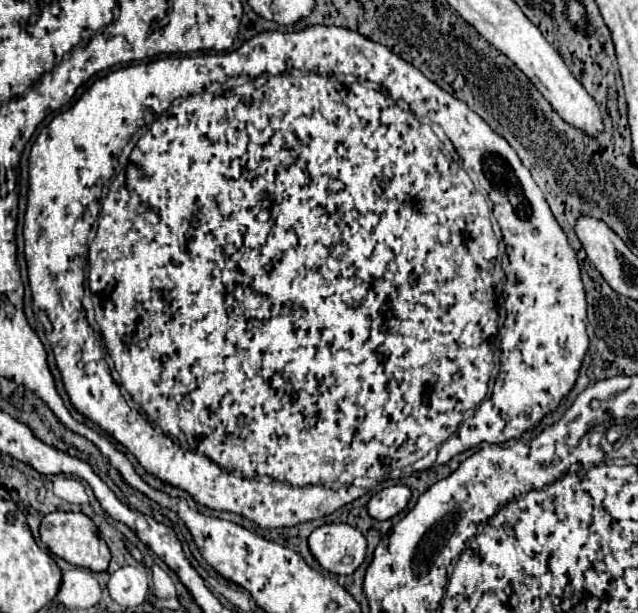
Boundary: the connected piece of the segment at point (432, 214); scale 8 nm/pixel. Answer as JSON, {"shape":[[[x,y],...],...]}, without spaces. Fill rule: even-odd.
{"shape":[[[316,25],[316,27],[308,27],[308,29],[304,29],[304,31],[298,31],[298,33],[282,33],[282,31],[264,31],[264,33],[258,33],[258,35],[256,35],[256,37],[252,37],[252,39],[250,39],[250,41],[246,41],[246,43],[244,43],[244,45],[242,45],[242,47],[240,47],[240,49],[236,49],[236,51],[232,51],[232,53],[220,53],[220,55],[196,55],[196,57],[164,57],[164,59],[156,59],[156,61],[148,61],[148,63],[138,63],[138,65],[130,65],[130,67],[122,67],[122,69],[116,69],[116,71],[112,71],[112,73],[110,73],[110,75],[106,75],[106,77],[102,77],[102,79],[98,79],[98,81],[96,81],[96,83],[94,83],[94,85],[92,85],[92,87],[90,87],[90,89],[88,89],[88,91],[86,91],[86,93],[84,93],[84,95],[82,95],[82,97],[80,97],[80,99],[78,99],[78,101],[76,101],[76,103],[74,103],[74,105],[72,105],[72,107],[70,107],[70,109],[68,109],[68,111],[64,111],[64,113],[60,113],[60,115],[58,115],[58,117],[54,117],[54,121],[52,121],[52,123],[50,123],[50,125],[46,125],[46,127],[44,127],[44,129],[42,129],[42,131],[40,131],[40,135],[38,135],[38,137],[36,137],[36,141],[34,141],[34,145],[32,145],[32,153],[30,153],[30,189],[28,189],[28,207],[26,207],[26,217],[24,217],[24,243],[26,243],[26,261],[28,261],[28,281],[30,281],[30,289],[32,289],[32,299],[34,299],[34,307],[36,307],[36,309],[44,309],[44,311],[46,311],[46,313],[48,313],[48,317],[50,317],[50,321],[52,321],[52,325],[54,325],[54,331],[52,331],[52,335],[50,335],[50,343],[52,343],[52,349],[54,349],[54,357],[56,357],[56,365],[58,365],[58,369],[60,369],[60,373],[62,373],[62,379],[64,379],[64,387],[66,387],[66,393],[68,393],[68,397],[70,397],[70,401],[72,401],[72,405],[74,405],[74,407],[76,407],[76,411],[78,411],[78,413],[82,413],[82,415],[84,415],[84,417],[86,417],[86,419],[90,419],[90,421],[94,421],[94,423],[96,423],[96,425],[98,425],[98,427],[102,427],[102,429],[104,429],[104,431],[106,431],[106,433],[108,433],[108,435],[112,435],[112,437],[114,437],[114,439],[116,439],[116,441],[120,441],[120,443],[122,443],[122,445],[124,445],[124,447],[126,447],[126,449],[128,449],[128,451],[130,451],[130,453],[132,453],[132,455],[134,455],[134,457],[136,457],[136,459],[138,459],[138,463],[140,463],[140,465],[142,465],[142,467],[144,467],[144,469],[146,469],[146,471],[148,471],[148,473],[150,473],[150,475],[154,475],[154,477],[158,477],[158,479],[162,479],[162,481],[164,481],[164,483],[170,483],[170,485],[174,485],[174,487],[180,487],[180,489],[184,489],[184,491],[188,491],[188,493],[190,493],[190,495],[192,495],[192,497],[194,497],[194,501],[196,501],[196,503],[202,503],[202,505],[206,505],[206,507],[210,507],[210,509],[216,509],[216,511],[230,511],[230,513],[238,513],[238,515],[244,515],[244,517],[246,517],[246,519],[250,519],[250,521],[254,521],[254,523],[258,523],[258,525],[260,525],[260,527],[262,527],[262,529],[274,529],[274,527],[294,527],[294,525],[298,525],[298,523],[304,523],[304,521],[312,521],[312,519],[320,519],[320,517],[324,517],[324,515],[332,515],[332,513],[334,513],[334,511],[336,511],[336,509],[340,509],[340,507],[344,507],[344,505],[346,505],[346,503],[352,503],[352,501],[354,501],[354,499],[358,499],[358,497],[362,497],[362,495],[364,495],[364,493],[366,493],[366,489],[358,489],[358,487],[350,487],[350,485],[352,485],[352,481],[354,481],[354,479],[356,479],[356,477],[370,477],[370,479],[378,479],[378,477],[382,477],[382,475],[384,475],[384,473],[388,473],[388,471],[390,471],[390,469],[400,469],[400,467],[406,467],[406,465],[412,465],[412,463],[414,463],[414,461],[418,461],[418,459],[422,459],[422,457],[424,457],[424,455],[428,455],[428,451],[430,451],[430,449],[432,449],[432,447],[440,447],[440,445],[442,445],[442,447],[440,447],[440,449],[438,449],[438,459],[436,459],[436,465],[442,465],[442,463],[448,463],[448,461],[450,461],[450,459],[452,459],[452,457],[454,457],[454,455],[458,455],[458,453],[464,453],[464,451],[466,451],[466,449],[472,449],[472,447],[476,447],[476,445],[480,445],[480,443],[482,443],[482,441],[486,441],[486,443],[504,443],[504,441],[510,441],[510,439],[520,439],[520,435],[522,435],[522,433],[524,433],[524,431],[528,431],[528,429],[532,429],[532,427],[534,427],[534,425],[536,425],[536,423],[538,423],[538,421],[540,421],[540,419],[542,419],[542,417],[544,417],[544,415],[546,415],[546,413],[550,413],[550,411],[554,411],[554,409],[556,409],[556,407],[558,407],[558,403],[560,403],[560,401],[562,401],[562,399],[564,399],[564,397],[566,397],[566,395],[568,395],[568,391],[570,391],[570,389],[572,389],[572,385],[574,385],[574,381],[576,381],[576,377],[578,377],[578,369],[580,369],[580,363],[582,363],[582,357],[584,357],[584,353],[586,353],[586,349],[588,349],[588,335],[586,335],[586,297],[584,297],[584,287],[582,287],[582,281],[580,281],[580,267],[578,267],[578,259],[576,259],[576,255],[574,255],[574,251],[572,251],[572,249],[570,249],[570,245],[568,245],[568,239],[566,239],[566,235],[564,235],[564,231],[562,231],[562,229],[560,229],[560,225],[558,225],[558,223],[556,223],[556,219],[554,219],[554,215],[552,215],[552,211],[550,211],[550,207],[548,207],[548,203],[546,203],[546,199],[544,199],[544,195],[542,195],[542,191],[540,191],[540,189],[538,189],[538,185],[536,185],[536,183],[534,183],[534,179],[532,179],[532,177],[530,177],[530,171],[528,171],[528,169],[526,169],[526,167],[524,167],[524,165],[522,165],[522,161],[520,161],[520,159],[518,159],[518,155],[516,155],[516,153],[514,153],[514,149],[512,149],[512,147],[510,147],[510,145],[508,145],[508,143],[506,143],[506,141],[504,141],[504,139],[502,139],[502,137],[500,137],[500,135],[496,135],[496,133],[494,133],[494,131],[492,131],[492,129],[490,129],[490,127],[488,127],[488,125],[486,125],[486,121],[484,121],[484,119],[482,119],[482,117],[478,117],[478,115],[476,115],[476,113],[474,113],[474,111],[470,111],[470,109],[468,109],[468,105],[466,105],[466,103],[462,103],[462,101],[458,101],[458,99],[454,99],[454,97],[452,97],[452,95],[450,95],[450,93],[446,93],[446,91],[442,91],[442,89],[440,89],[440,87],[438,87],[438,85],[436,85],[436,83],[432,83],[432,81],[430,81],[430,79],[426,79],[426,77],[424,77],[424,75],[422,75],[422,73],[420,73],[420,71],[418,71],[418,69],[416,69],[416,67],[414,67],[414,65],[410,65],[410,63],[406,63],[406,61],[404,61],[404,59],[400,59],[400,57],[398,57],[398,55],[394,55],[394,53],[392,53],[392,51],[388,51],[388,49],[386,49],[386,47],[384,47],[384,45],[380,45],[380,43],[374,43],[374,41],[370,41],[370,39],[366,39],[366,37],[362,37],[362,35],[358,35],[358,33],[354,33],[354,31],[350,31],[350,29],[342,29],[342,27],[320,27],[320,25]],[[398,99],[402,99],[402,101],[406,101],[406,103],[408,103],[408,105],[410,105],[410,107],[408,107],[408,109],[402,109],[402,107],[398,107],[398,103],[396,103],[396,101],[398,101]],[[410,109],[412,109],[412,111],[428,111],[428,113],[426,113],[426,117],[428,117],[428,119],[430,119],[430,123],[438,123],[438,125],[440,125],[440,127],[442,127],[442,129],[444,129],[444,133],[446,133],[446,135],[448,135],[448,139],[450,139],[450,141],[452,141],[452,145],[454,145],[454,147],[456,147],[456,151],[458,151],[458,155],[460,155],[460,157],[462,157],[462,163],[464,163],[464,167],[466,167],[466,169],[468,169],[468,171],[470,171],[470,175],[472,175],[472,177],[474,177],[474,181],[476,181],[476,183],[478,183],[478,185],[480,185],[480,187],[482,187],[482,189],[484,189],[484,191],[486,191],[486,195],[488,195],[488,199],[490,199],[490,201],[492,201],[492,203],[494,203],[494,217],[496,217],[496,221],[498,221],[498,225],[500,225],[500,229],[502,229],[502,235],[504,235],[504,243],[506,243],[506,255],[508,255],[508,267],[506,267],[506,268],[505,268],[505,272],[506,272],[506,278],[505,278],[505,279],[504,279],[504,289],[503,289],[503,294],[504,294],[504,297],[505,297],[505,301],[504,301],[504,307],[505,307],[505,309],[506,309],[506,321],[504,321],[504,325],[502,325],[502,347],[500,347],[500,355],[502,355],[502,359],[500,359],[500,373],[498,373],[498,377],[496,377],[496,381],[494,381],[494,389],[492,389],[492,393],[490,393],[490,399],[484,399],[484,397],[486,397],[486,391],[488,391],[488,389],[486,389],[486,383],[488,383],[488,379],[490,379],[490,373],[492,373],[492,369],[494,369],[494,349],[496,349],[496,337],[498,337],[498,319],[500,319],[500,313],[498,313],[498,307],[496,307],[496,293],[494,293],[494,289],[496,289],[496,285],[498,285],[498,279],[496,279],[496,257],[498,257],[498,239],[496,239],[496,237],[494,237],[494,233],[492,233],[492,223],[490,223],[490,209],[488,209],[488,205],[486,205],[486,199],[484,199],[484,197],[482,197],[482,195],[480,195],[480,193],[478,193],[478,191],[476,191],[476,189],[474,189],[474,185],[472,185],[472,181],[470,181],[470,177],[468,177],[468,173],[466,173],[466,171],[464,171],[464,169],[462,169],[462,167],[460,167],[460,165],[458,165],[458,163],[456,163],[456,161],[454,161],[454,159],[452,159],[452,155],[450,155],[450,153],[448,153],[448,151],[446,151],[446,147],[444,147],[444,143],[442,143],[442,141],[440,141],[440,139],[438,139],[438,137],[436,137],[436,135],[434,135],[434,131],[432,131],[432,127],[430,127],[430,125],[426,125],[426,123],[422,123],[422,121],[424,121],[424,119],[418,119],[418,117],[416,117],[416,115],[414,115],[414,113],[412,113],[412,111],[410,111]],[[150,123],[152,123],[152,127],[150,127],[150,129],[148,129],[148,131],[146,131],[146,135],[144,135],[144,137],[140,137],[140,141],[138,141],[138,145],[136,145],[136,147],[134,147],[134,151],[132,151],[132,153],[130,153],[130,159],[128,159],[128,165],[126,165],[126,167],[124,167],[124,169],[122,169],[122,171],[120,171],[120,173],[118,173],[118,177],[116,177],[116,181],[114,181],[114,183],[112,183],[112,185],[110,185],[110,193],[108,193],[108,197],[106,197],[106,201],[104,201],[104,205],[102,205],[102,211],[100,211],[100,219],[98,219],[98,231],[96,231],[96,239],[94,239],[94,243],[92,243],[92,245],[90,245],[90,285],[92,285],[92,289],[90,289],[90,291],[92,291],[92,299],[94,299],[94,305],[96,305],[96,321],[98,321],[98,327],[100,327],[100,331],[102,331],[102,335],[104,335],[104,339],[106,339],[106,345],[108,345],[108,353],[110,353],[110,357],[112,357],[112,361],[114,361],[114,367],[116,367],[116,371],[118,371],[118,373],[120,373],[120,379],[122,379],[122,387],[124,387],[124,389],[126,389],[126,391],[128,391],[128,393],[130,393],[130,397],[132,397],[132,399],[134,399],[134,401],[136,401],[136,403],[138,403],[138,405],[140,405],[140,407],[142,407],[142,411],[138,411],[138,407],[130,407],[130,397],[128,397],[128,395],[126,395],[126,393],[122,393],[122,391],[120,391],[120,385],[118,385],[118,383],[116,383],[116,381],[114,381],[114,379],[112,379],[112,375],[110,375],[110,369],[108,369],[108,363],[106,363],[106,349],[104,349],[104,345],[102,345],[102,341],[100,341],[100,335],[98,335],[98,333],[96,333],[96,331],[94,331],[94,329],[92,329],[92,325],[90,325],[90,323],[88,323],[88,319],[86,319],[86,313],[84,313],[84,307],[82,307],[82,297],[84,297],[84,263],[86,263],[86,247],[88,247],[88,235],[90,235],[90,229],[92,229],[92,225],[94,225],[94,221],[96,221],[96,217],[98,217],[98,207],[100,207],[100,195],[102,195],[102,187],[104,187],[104,183],[106,183],[106,181],[108,181],[108,179],[110,179],[110,175],[112,175],[112,173],[114,173],[114,167],[116,167],[116,165],[118,165],[118,155],[120,155],[120,153],[122,153],[122,149],[124,149],[124,147],[126,147],[126,144],[127,144],[127,143],[128,143],[128,141],[130,141],[130,139],[131,139],[131,137],[132,137],[132,136],[133,136],[133,135],[134,135],[134,133],[136,133],[136,129],[142,129],[142,127],[146,127],[146,125],[150,125]],[[78,207],[80,207],[80,209],[82,209],[82,207],[84,207],[84,211],[82,211],[82,213],[84,213],[84,223],[86,223],[86,237],[82,237],[82,233],[80,233],[80,235],[76,235],[76,237],[74,237],[74,235],[72,235],[72,233],[74,233],[74,231],[72,231],[72,229],[70,229],[70,227],[60,227],[60,221],[74,221],[74,211],[76,211],[76,209],[78,209]],[[48,221],[54,221],[54,227],[48,227]],[[62,231],[68,231],[68,233],[70,233],[70,237],[62,237],[62,241],[60,241],[60,239],[58,239],[58,237],[60,237],[60,235],[62,235]],[[474,407],[478,407],[478,409],[476,409],[476,413],[474,413],[474,415],[472,415],[472,417],[470,417],[470,419],[466,419],[466,423],[462,423],[462,419],[464,419],[464,413],[466,413],[466,411],[468,411],[468,409],[474,409]],[[316,483],[322,483],[322,485],[328,485],[328,487],[336,487],[336,485],[330,485],[330,483],[344,483],[344,485],[342,485],[342,487],[338,487],[338,489],[328,489],[328,487],[322,487],[322,485],[316,485]]]}

